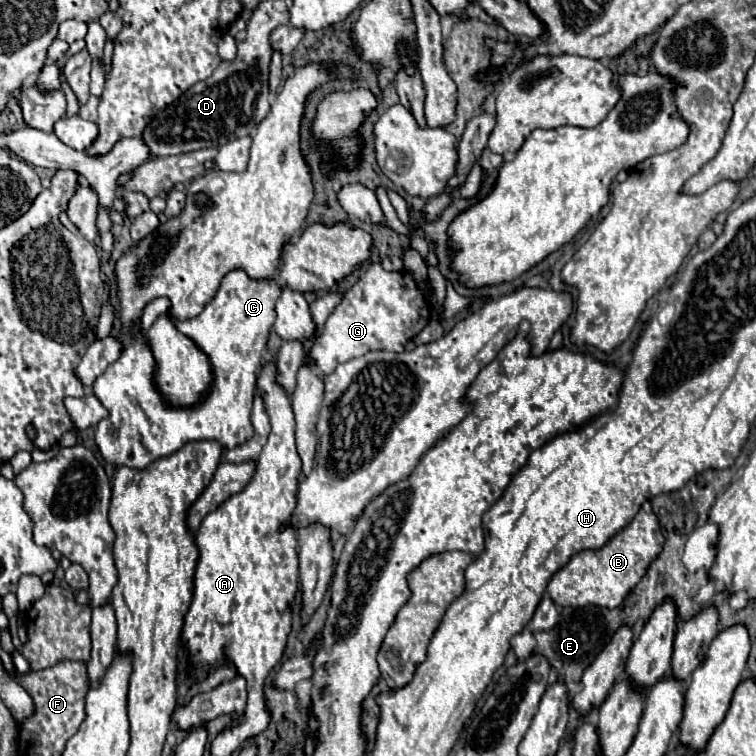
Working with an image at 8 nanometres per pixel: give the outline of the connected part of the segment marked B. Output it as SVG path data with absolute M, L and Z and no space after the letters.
M639 510L637 516L627 524L619 534L615 534L603 548L599 550L583 550L571 558L567 566L563 566L549 582L549 596L559 606L603 606L617 608L623 604L625 596L635 588L635 584L647 572L647 566L659 556L663 548L663 534L653 512Z

